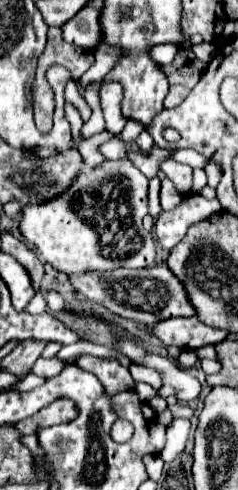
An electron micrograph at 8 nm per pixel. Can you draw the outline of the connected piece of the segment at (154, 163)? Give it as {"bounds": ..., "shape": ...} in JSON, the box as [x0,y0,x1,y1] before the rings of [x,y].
{"bounds":[127,147,171,179],"shape":[[[153,147],[153,151],[151,151],[149,155],[139,153],[139,151],[127,153],[127,157],[133,161],[133,165],[137,165],[137,169],[139,169],[145,177],[149,177],[149,179],[157,175],[157,169],[159,169],[161,161],[165,161],[169,155],[171,155],[171,151],[159,149],[159,147]]]}

